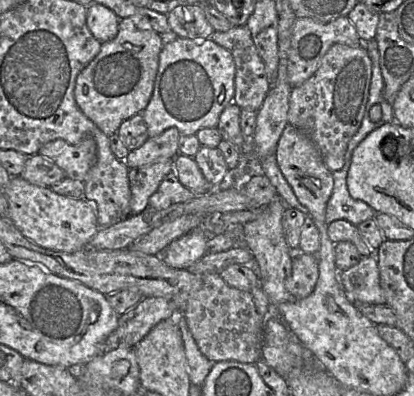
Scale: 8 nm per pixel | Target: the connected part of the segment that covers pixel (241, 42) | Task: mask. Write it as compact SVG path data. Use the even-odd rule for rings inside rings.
M233 26L226 32L214 31L211 39L233 55L235 62L233 103L241 109L258 111L271 85L250 30L246 26Z

